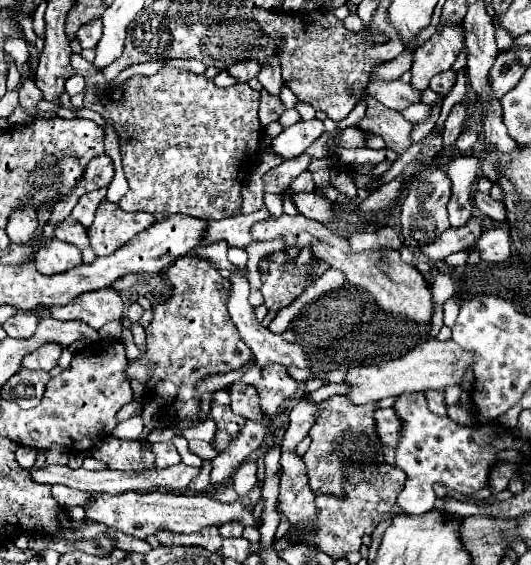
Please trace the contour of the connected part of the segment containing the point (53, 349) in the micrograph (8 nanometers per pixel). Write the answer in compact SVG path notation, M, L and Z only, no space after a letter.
M45 343L43 347L39 347L33 353L25 355L21 367L49 371L49 369L53 369L57 365L61 353L63 353L63 345L59 345L59 343Z

